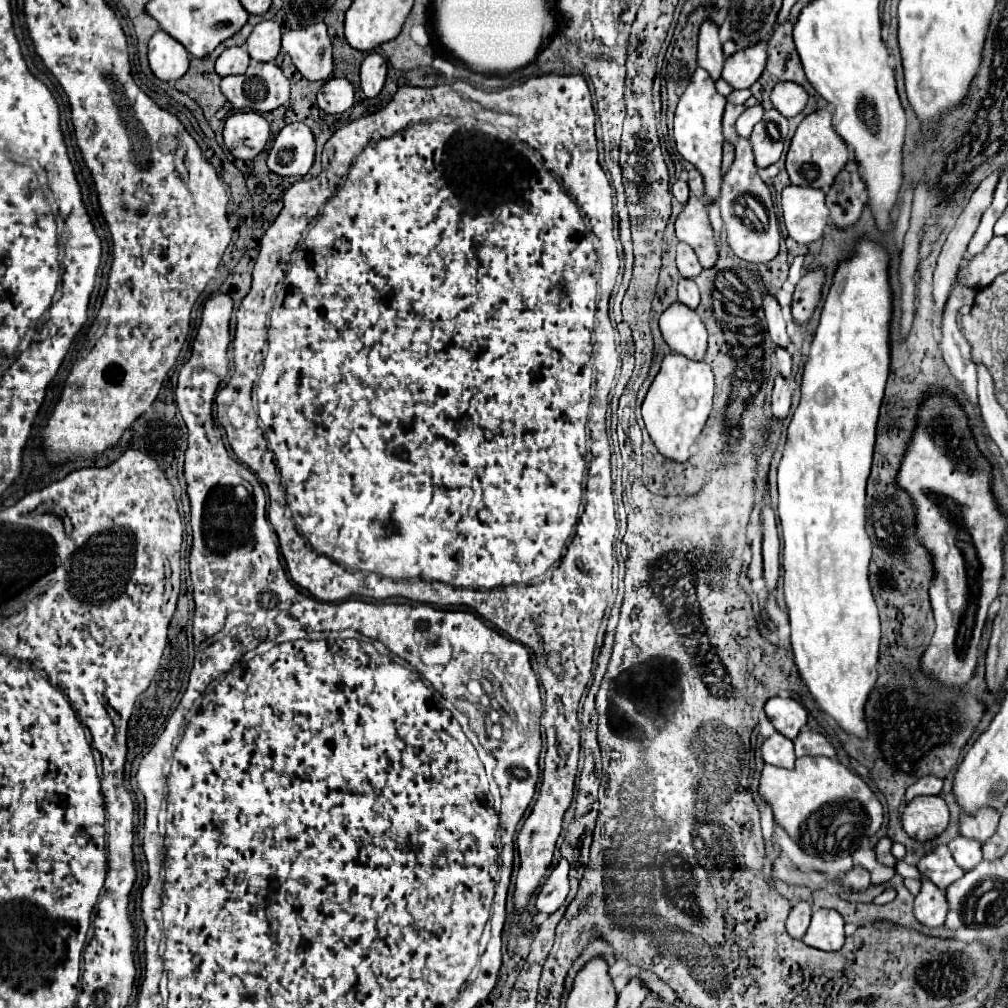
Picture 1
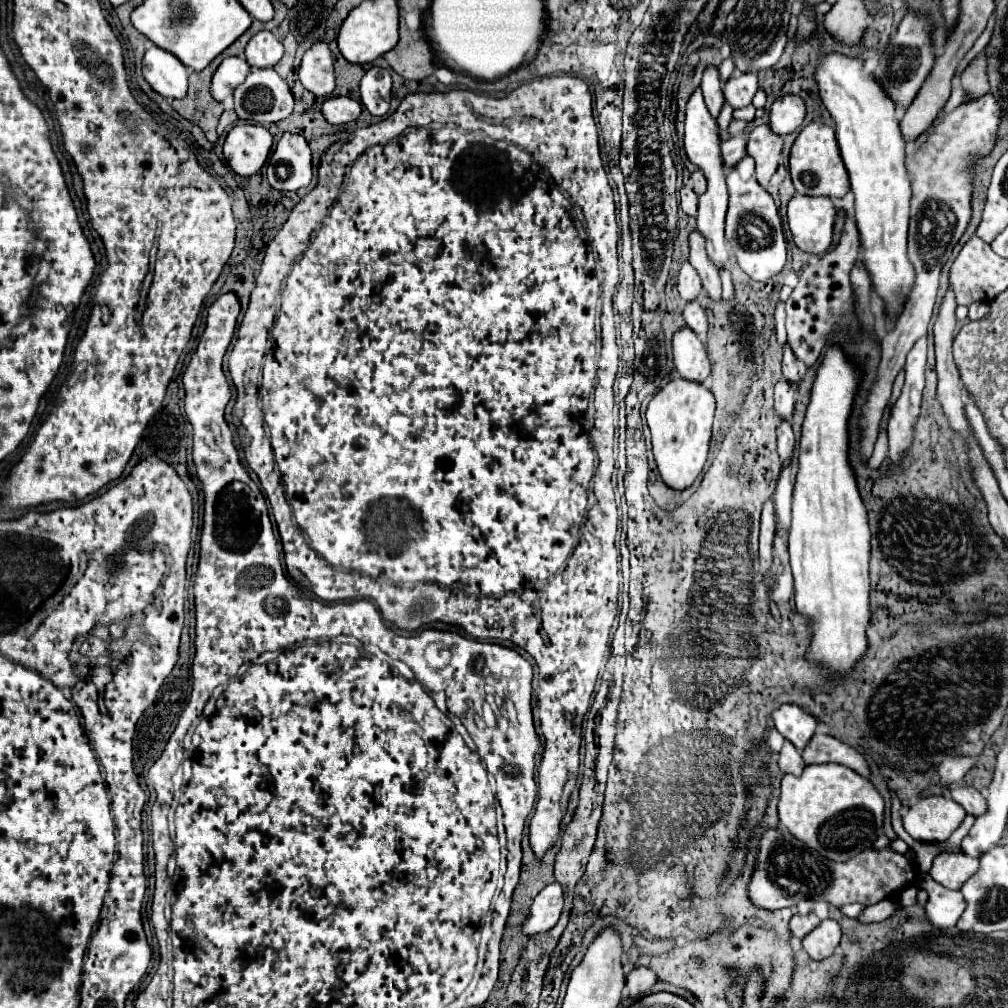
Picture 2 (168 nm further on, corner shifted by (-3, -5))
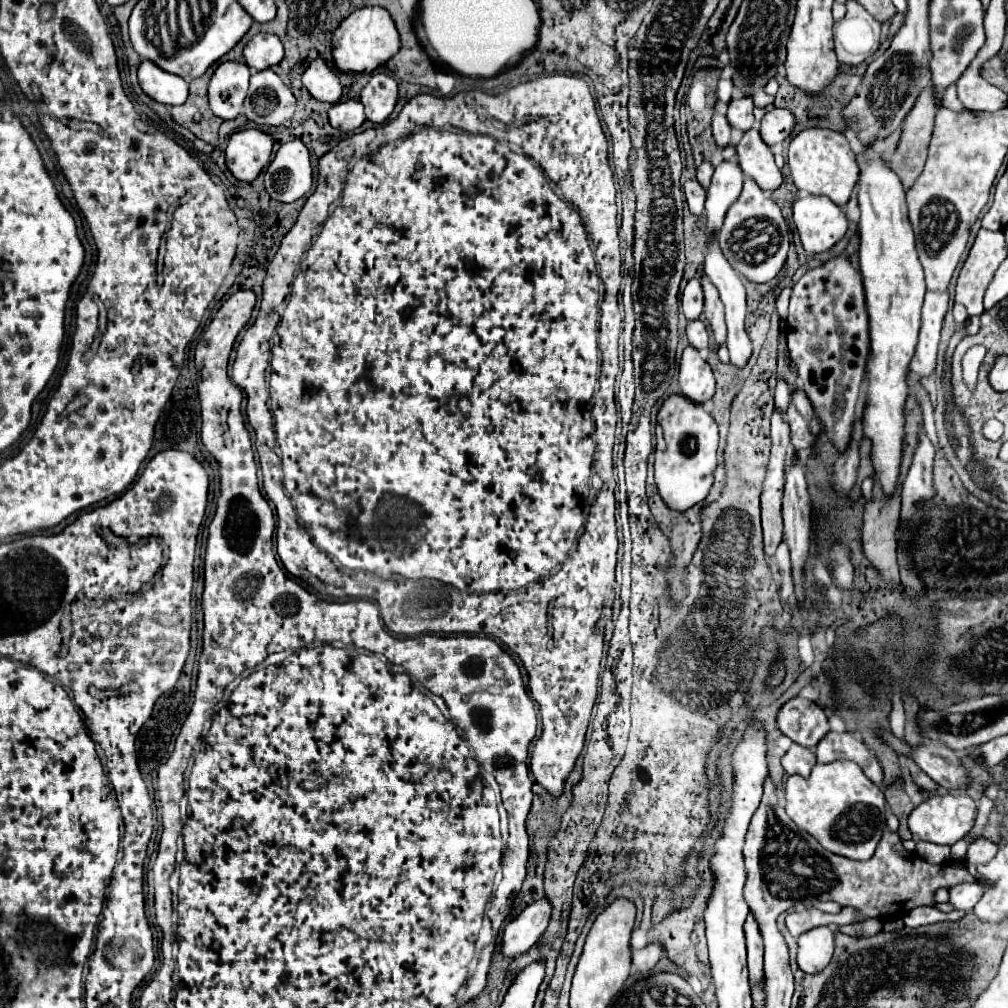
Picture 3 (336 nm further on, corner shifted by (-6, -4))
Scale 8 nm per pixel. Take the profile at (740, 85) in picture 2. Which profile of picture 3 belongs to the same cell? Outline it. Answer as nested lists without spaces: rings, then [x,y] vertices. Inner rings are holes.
[[[743,97],[743,99],[733,99],[729,103],[729,111],[727,111],[727,121],[731,127],[739,129],[739,131],[749,131],[755,123],[753,119],[753,99],[751,97]]]

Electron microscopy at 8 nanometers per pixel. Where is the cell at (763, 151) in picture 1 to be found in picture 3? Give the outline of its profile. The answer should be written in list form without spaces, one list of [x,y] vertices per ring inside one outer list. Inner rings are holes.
[[[749,129],[743,139],[737,143],[737,157],[739,157],[739,167],[743,169],[745,175],[757,181],[757,185],[771,193],[779,189],[783,177],[781,169],[775,165],[771,149],[763,143],[761,135],[757,129]]]

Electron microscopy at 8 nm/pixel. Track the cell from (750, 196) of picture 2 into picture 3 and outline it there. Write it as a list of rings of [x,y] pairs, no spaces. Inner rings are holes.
[[[749,177],[743,183],[743,193],[741,197],[729,207],[725,223],[719,231],[719,245],[725,255],[725,259],[731,263],[731,267],[747,277],[751,283],[767,283],[771,281],[783,267],[789,251],[789,229],[787,223],[781,215],[779,205],[767,197],[755,181]],[[757,217],[757,219],[753,219]],[[765,217],[765,219],[763,219]],[[755,221],[767,221],[771,225],[753,225]],[[775,233],[775,245],[769,245],[771,235]]]

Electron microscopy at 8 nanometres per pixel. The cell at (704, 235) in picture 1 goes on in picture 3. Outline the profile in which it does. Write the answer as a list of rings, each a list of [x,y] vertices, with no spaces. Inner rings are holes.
[[[701,279],[701,285],[703,285],[703,291],[705,291],[705,319],[709,321],[711,325],[711,331],[715,335],[715,343],[717,347],[721,347],[725,343],[725,313],[723,313],[723,303],[719,301],[719,293],[715,291],[715,285],[709,281],[709,279]]]

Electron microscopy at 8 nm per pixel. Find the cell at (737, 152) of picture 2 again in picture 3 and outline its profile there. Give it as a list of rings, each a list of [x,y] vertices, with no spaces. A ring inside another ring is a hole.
[[[723,161],[715,167],[713,181],[707,189],[705,215],[707,215],[707,233],[719,233],[727,209],[735,199],[739,199],[743,189],[743,171],[737,161]]]

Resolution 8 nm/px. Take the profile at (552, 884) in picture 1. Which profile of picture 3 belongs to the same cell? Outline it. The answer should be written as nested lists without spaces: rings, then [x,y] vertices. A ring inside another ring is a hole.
[[[547,899],[533,901],[513,921],[507,923],[501,935],[501,953],[509,959],[527,953],[541,933],[547,929],[551,917],[551,905]]]

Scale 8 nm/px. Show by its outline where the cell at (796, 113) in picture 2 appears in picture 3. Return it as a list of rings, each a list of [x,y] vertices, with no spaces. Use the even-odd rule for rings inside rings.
[[[773,109],[773,111],[765,113],[765,117],[761,119],[761,129],[759,129],[763,141],[769,147],[775,145],[775,143],[785,141],[791,133],[793,123],[795,123],[795,117],[787,109]]]

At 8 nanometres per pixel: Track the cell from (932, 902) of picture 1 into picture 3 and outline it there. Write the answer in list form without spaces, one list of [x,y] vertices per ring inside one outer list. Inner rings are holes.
[[[979,881],[959,883],[959,885],[953,885],[949,889],[949,893],[951,893],[949,901],[955,905],[955,909],[971,911],[975,907],[975,903],[983,897],[983,885]]]

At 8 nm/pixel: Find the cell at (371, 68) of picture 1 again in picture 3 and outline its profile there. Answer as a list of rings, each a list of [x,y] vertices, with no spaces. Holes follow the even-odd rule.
[[[373,73],[369,83],[361,89],[361,103],[365,105],[365,117],[371,123],[385,123],[397,103],[397,81],[391,75]]]

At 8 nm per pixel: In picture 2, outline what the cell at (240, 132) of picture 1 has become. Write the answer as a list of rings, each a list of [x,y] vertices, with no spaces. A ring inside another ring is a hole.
[[[236,124],[224,140],[224,158],[240,176],[256,174],[272,148],[272,134],[258,124]]]

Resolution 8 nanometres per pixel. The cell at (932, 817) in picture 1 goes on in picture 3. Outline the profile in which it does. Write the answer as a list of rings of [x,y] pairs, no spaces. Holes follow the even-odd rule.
[[[951,793],[931,795],[929,801],[917,805],[913,809],[913,813],[909,815],[909,829],[921,841],[929,841],[929,843],[937,843],[937,845],[953,845],[971,831],[975,817],[977,817],[977,803],[971,797],[967,797],[967,795],[957,797]]]

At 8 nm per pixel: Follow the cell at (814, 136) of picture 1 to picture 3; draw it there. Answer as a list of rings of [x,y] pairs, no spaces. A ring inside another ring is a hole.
[[[805,129],[791,141],[789,153],[789,167],[795,187],[809,195],[825,195],[835,205],[847,205],[851,191],[855,187],[855,179],[859,179],[859,167],[855,163],[855,153],[849,147],[849,141],[843,133],[831,129]]]

